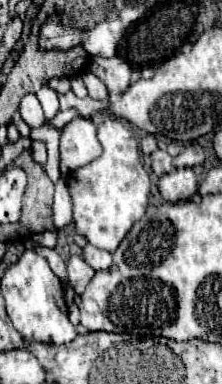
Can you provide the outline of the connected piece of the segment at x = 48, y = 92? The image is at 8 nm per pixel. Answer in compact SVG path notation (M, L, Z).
M41 88L35 92L35 96L39 98L41 106L43 106L43 112L45 112L45 120L49 122L57 112L59 112L59 100L57 100L57 94L51 90L51 88Z

